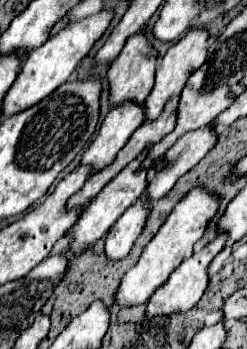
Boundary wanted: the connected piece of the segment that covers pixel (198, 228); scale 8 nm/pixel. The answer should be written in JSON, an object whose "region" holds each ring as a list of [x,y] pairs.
{"region":[[[202,188],[190,190],[190,194],[184,196],[178,202],[178,206],[170,212],[166,222],[160,226],[158,234],[148,242],[138,264],[132,270],[128,270],[128,274],[124,274],[120,286],[114,294],[114,304],[118,304],[120,308],[146,304],[150,300],[150,296],[170,278],[172,270],[176,270],[182,264],[182,260],[192,256],[192,246],[202,238],[206,224],[216,214],[216,210],[218,210],[218,202],[206,190],[202,190]]]}

